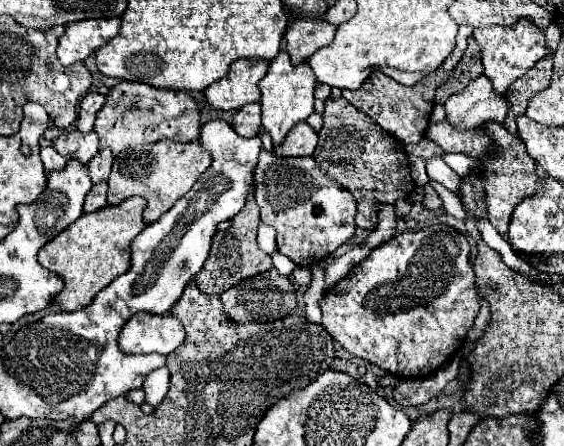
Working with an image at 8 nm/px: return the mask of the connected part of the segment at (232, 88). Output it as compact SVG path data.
M238 59L230 65L230 71L224 79L218 79L204 89L206 101L214 109L240 109L248 103L260 101L258 81L268 73L266 59Z

